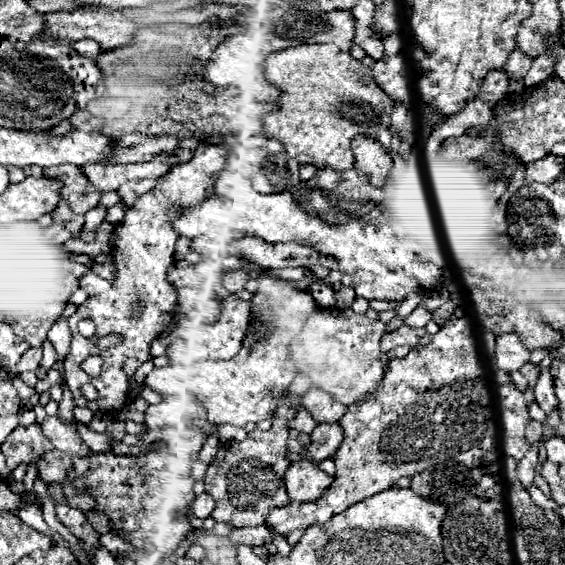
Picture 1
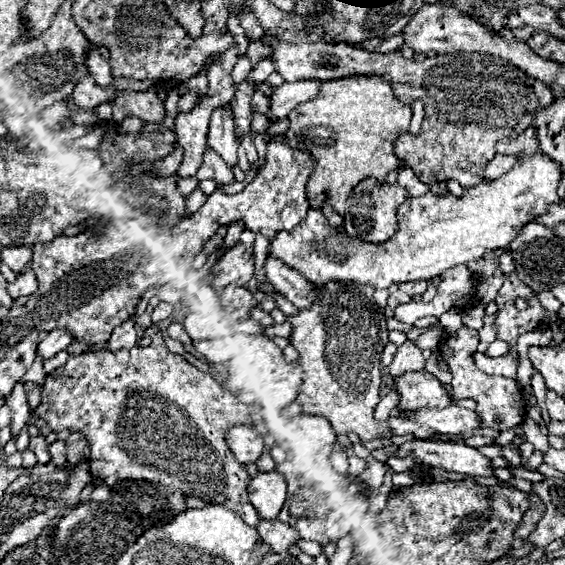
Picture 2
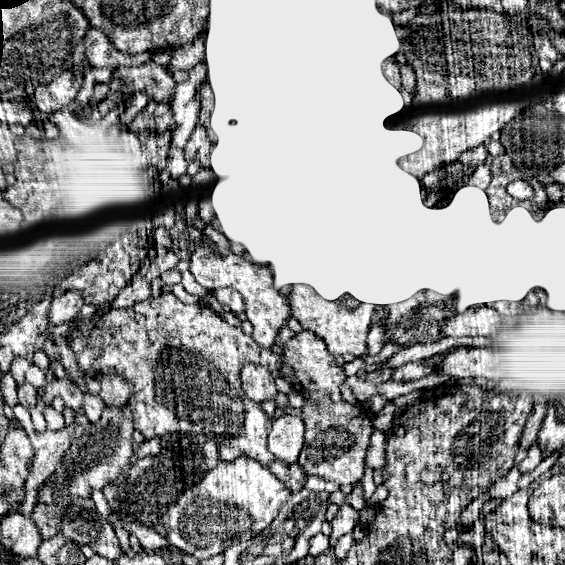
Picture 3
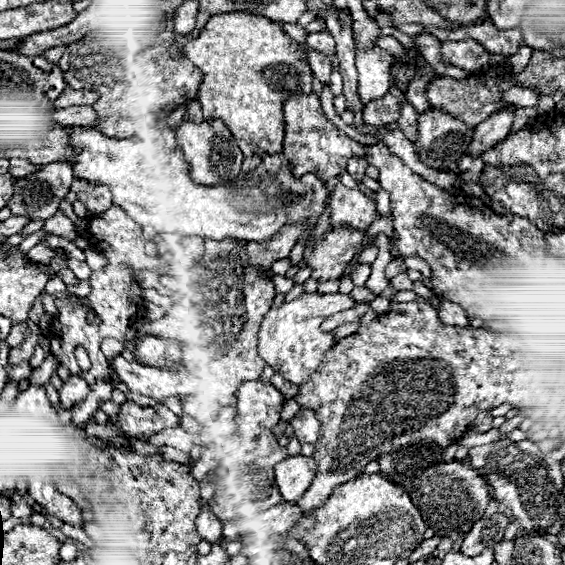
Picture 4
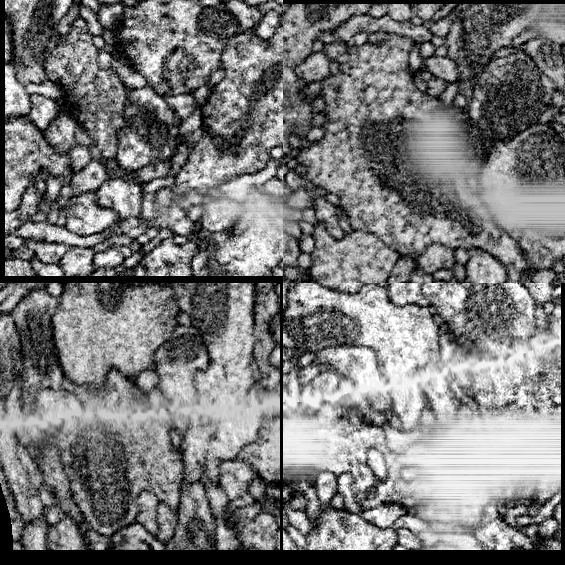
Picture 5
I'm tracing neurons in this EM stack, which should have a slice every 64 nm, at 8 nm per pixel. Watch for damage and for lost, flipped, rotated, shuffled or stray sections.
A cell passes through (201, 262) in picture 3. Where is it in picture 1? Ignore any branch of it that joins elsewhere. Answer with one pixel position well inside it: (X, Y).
(339, 348)

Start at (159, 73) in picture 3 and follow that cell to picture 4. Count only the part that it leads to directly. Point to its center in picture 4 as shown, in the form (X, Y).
(468, 54)

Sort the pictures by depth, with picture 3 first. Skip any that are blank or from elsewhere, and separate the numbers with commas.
3, 2, 4, 5, 1

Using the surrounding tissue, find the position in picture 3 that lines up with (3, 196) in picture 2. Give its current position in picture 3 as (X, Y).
(35, 203)

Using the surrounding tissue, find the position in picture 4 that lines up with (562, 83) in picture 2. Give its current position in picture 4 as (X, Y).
(35, 47)

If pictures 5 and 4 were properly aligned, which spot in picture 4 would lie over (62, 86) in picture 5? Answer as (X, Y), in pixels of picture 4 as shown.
(521, 58)

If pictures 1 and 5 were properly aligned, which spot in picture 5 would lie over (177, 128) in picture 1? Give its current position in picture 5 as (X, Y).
(159, 441)

